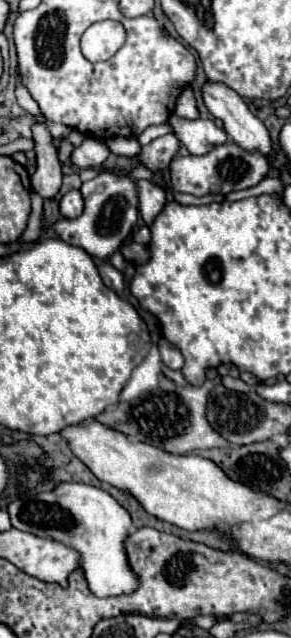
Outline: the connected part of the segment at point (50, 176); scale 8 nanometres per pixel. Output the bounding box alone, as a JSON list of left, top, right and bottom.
[32,123,62,199]

